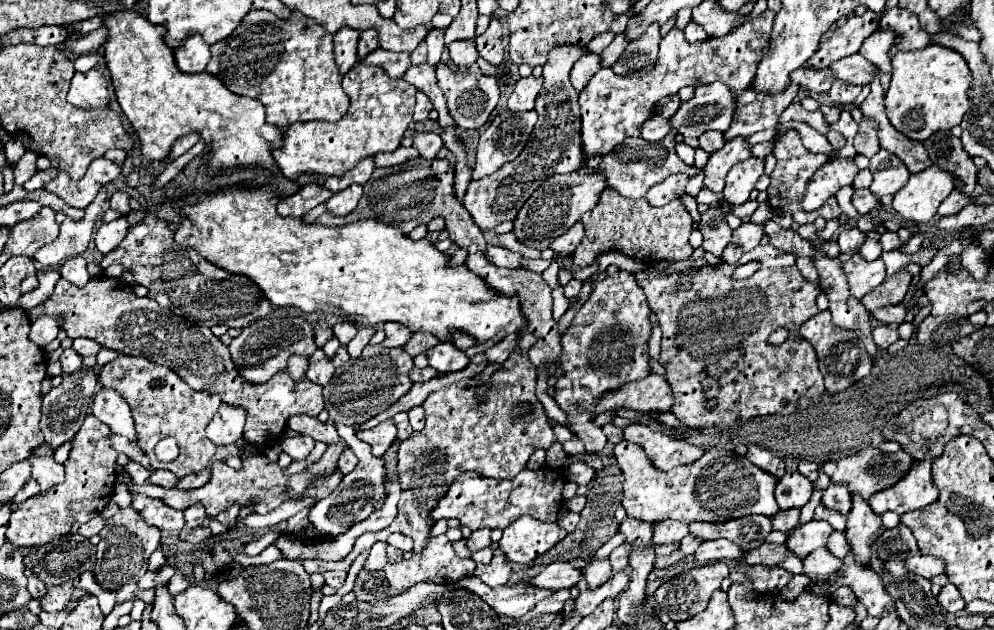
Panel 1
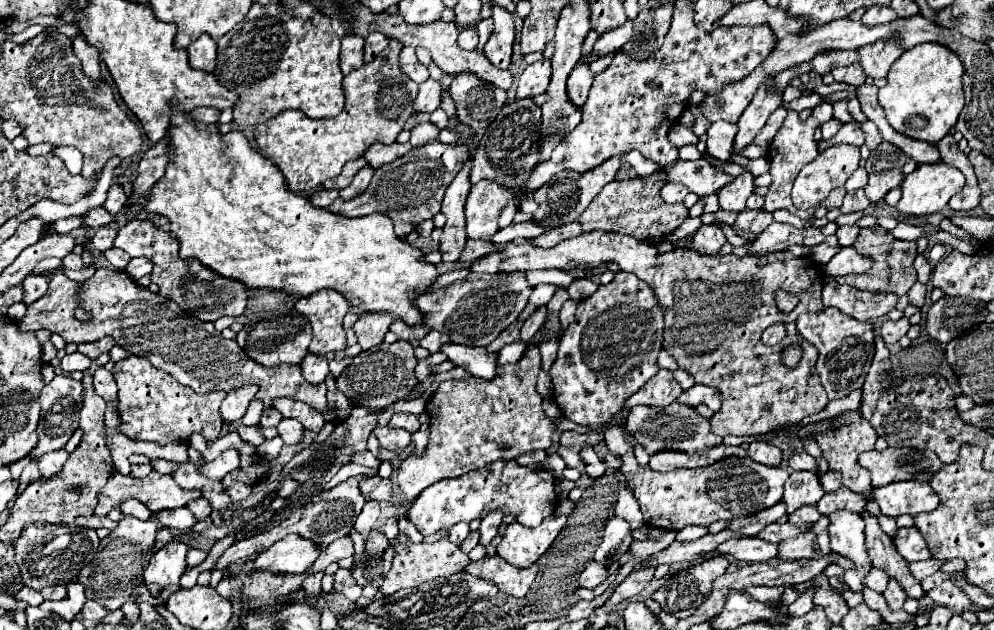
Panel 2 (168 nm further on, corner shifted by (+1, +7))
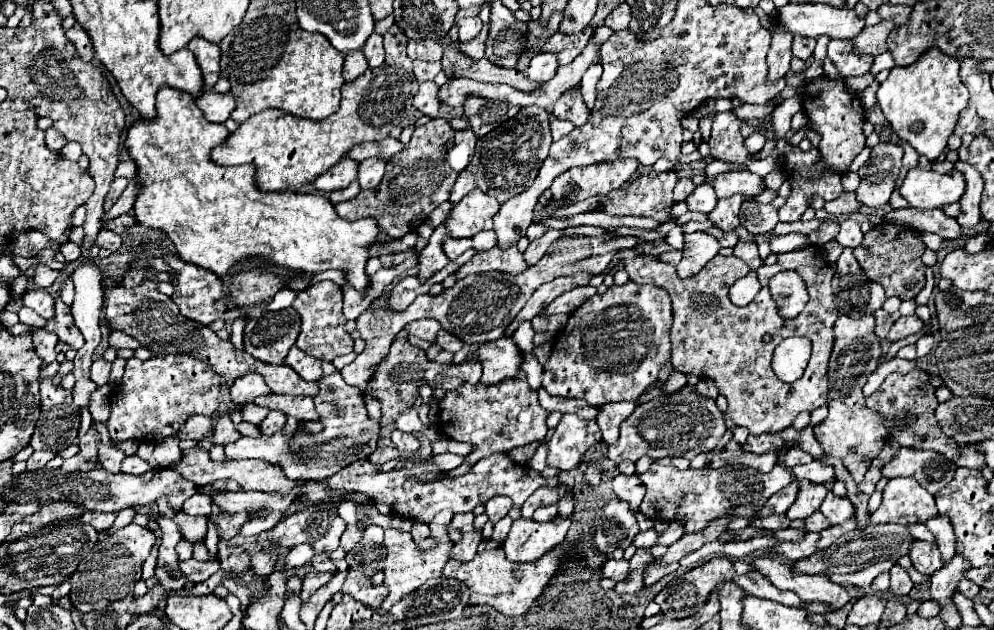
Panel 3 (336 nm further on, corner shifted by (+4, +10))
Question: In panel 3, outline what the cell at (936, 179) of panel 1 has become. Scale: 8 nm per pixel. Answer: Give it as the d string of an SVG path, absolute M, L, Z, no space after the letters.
M914 168L906 174L900 194L908 200L910 208L942 208L944 204L958 202L964 194L966 182L962 172L952 170L948 174L938 172L926 172L920 168Z

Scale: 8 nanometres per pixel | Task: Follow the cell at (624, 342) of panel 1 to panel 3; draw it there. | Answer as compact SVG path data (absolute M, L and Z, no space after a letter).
M628 282L626 286L610 286L604 294L596 294L592 298L588 298L578 310L574 310L574 314L570 314L566 326L562 328L560 336L554 340L554 352L550 354L548 362L544 364L544 388L546 392L550 392L552 396L564 396L564 398L582 398L586 400L590 406L594 408L600 408L604 404L610 404L610 402L622 402L622 400L638 400L638 396L658 378L658 372L670 362L670 326L672 326L672 302L670 302L670 296L666 290L658 288L658 286L652 286L652 284L636 284L636 282Z

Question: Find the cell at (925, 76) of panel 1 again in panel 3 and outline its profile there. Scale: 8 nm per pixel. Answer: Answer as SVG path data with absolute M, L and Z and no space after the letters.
M932 48L924 52L918 62L906 68L894 66L890 76L880 84L876 96L892 130L920 156L926 156L932 162L944 152L946 142L954 132L958 114L966 108L970 98L958 74L958 60Z

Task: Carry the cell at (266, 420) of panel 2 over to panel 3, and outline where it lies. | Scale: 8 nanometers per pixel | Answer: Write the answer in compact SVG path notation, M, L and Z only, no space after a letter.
M246 404L246 406L242 406L242 408L240 408L240 412L242 412L242 420L244 420L244 422L260 424L260 422L266 418L266 414L268 414L270 410L268 410L268 408L264 408L264 406Z

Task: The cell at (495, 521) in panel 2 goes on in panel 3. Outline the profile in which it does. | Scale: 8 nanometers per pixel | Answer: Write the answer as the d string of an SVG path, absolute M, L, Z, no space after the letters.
M498 496L498 498L490 498L490 502L486 502L484 506L486 506L486 514L490 516L490 522L496 524L508 514L508 510L512 508L512 502L506 496Z

